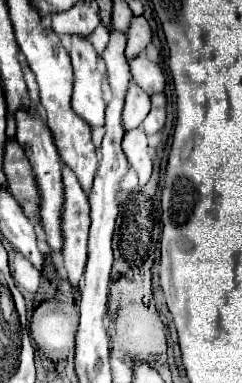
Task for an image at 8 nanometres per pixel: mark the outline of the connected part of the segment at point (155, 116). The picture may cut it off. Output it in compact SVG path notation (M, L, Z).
M153 94L151 96L151 110L141 126L143 126L145 134L157 134L163 128L163 124L165 124L165 96Z

